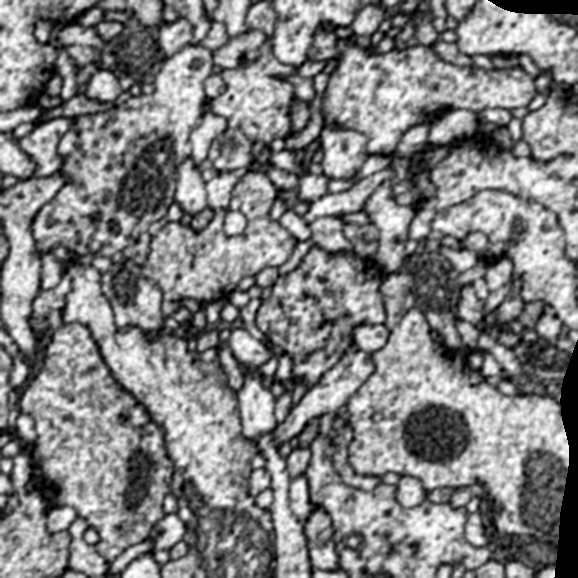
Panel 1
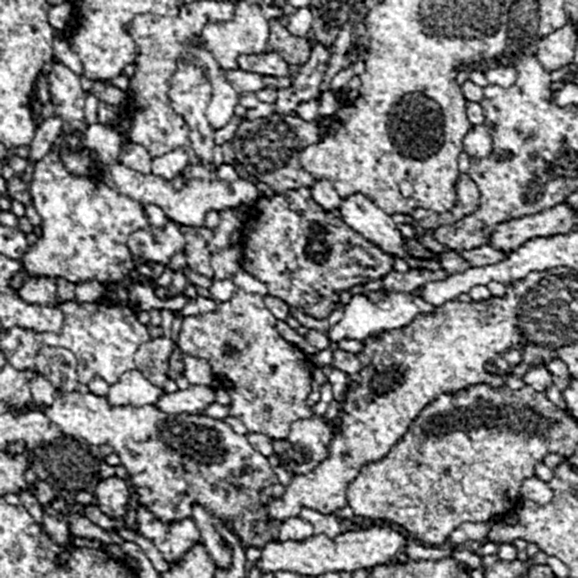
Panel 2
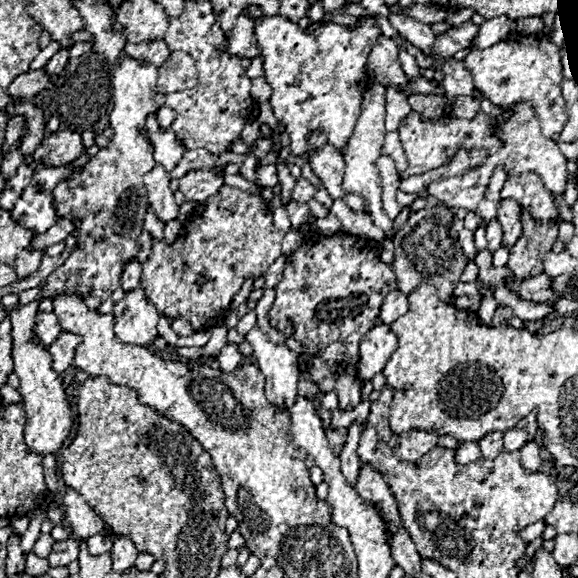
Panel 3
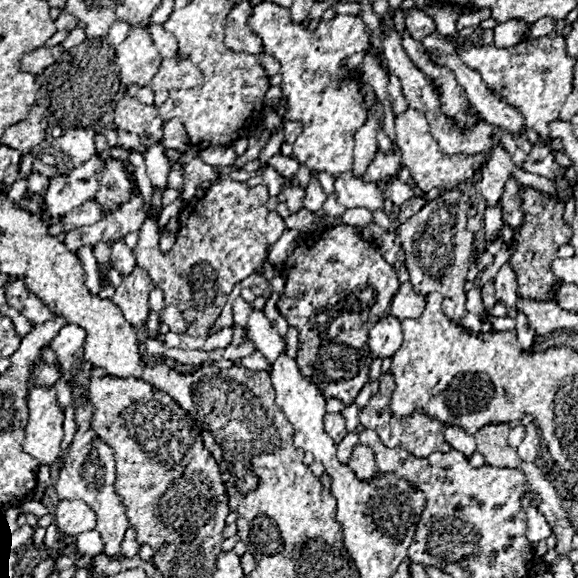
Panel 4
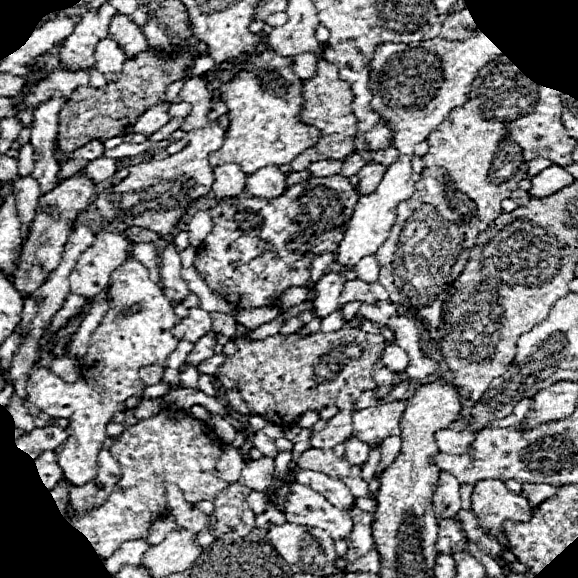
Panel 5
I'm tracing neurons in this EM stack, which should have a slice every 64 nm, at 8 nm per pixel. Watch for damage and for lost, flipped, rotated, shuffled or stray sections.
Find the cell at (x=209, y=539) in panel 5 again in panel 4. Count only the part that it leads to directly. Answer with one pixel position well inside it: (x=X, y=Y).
(x=145, y=95)

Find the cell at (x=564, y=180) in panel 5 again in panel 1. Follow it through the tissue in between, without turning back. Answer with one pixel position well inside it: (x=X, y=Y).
(x=141, y=576)

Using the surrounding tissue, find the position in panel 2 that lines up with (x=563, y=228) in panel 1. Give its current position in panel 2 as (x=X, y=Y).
(x=197, y=24)

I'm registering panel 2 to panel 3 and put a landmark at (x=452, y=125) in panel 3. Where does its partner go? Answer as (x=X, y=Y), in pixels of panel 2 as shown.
(x=151, y=103)

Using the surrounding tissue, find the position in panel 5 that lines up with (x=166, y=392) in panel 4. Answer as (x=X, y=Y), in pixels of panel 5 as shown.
(x=444, y=332)

